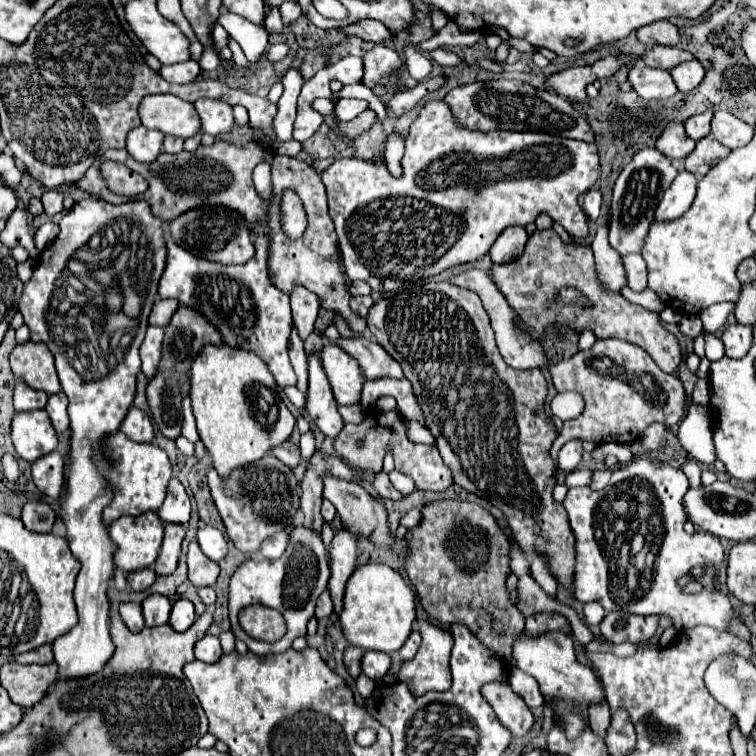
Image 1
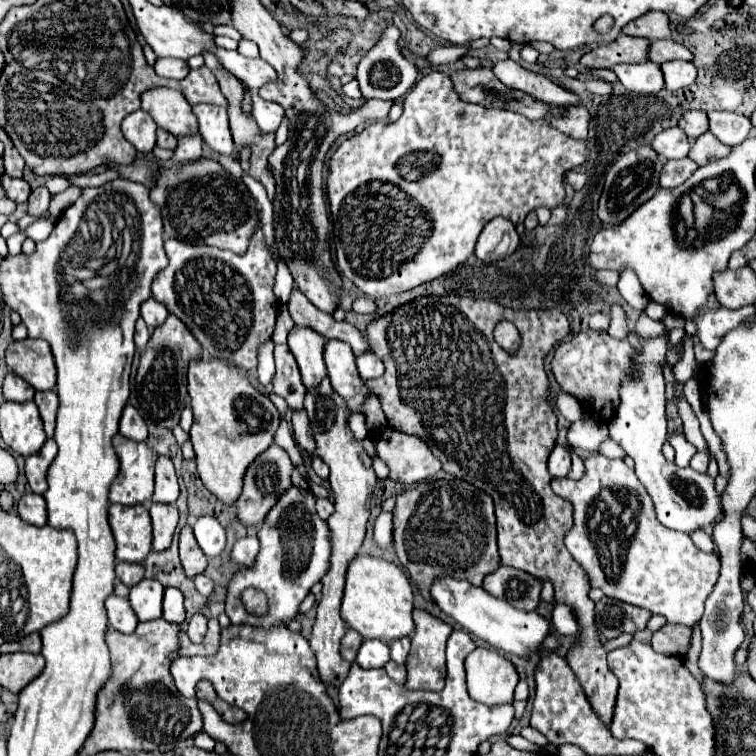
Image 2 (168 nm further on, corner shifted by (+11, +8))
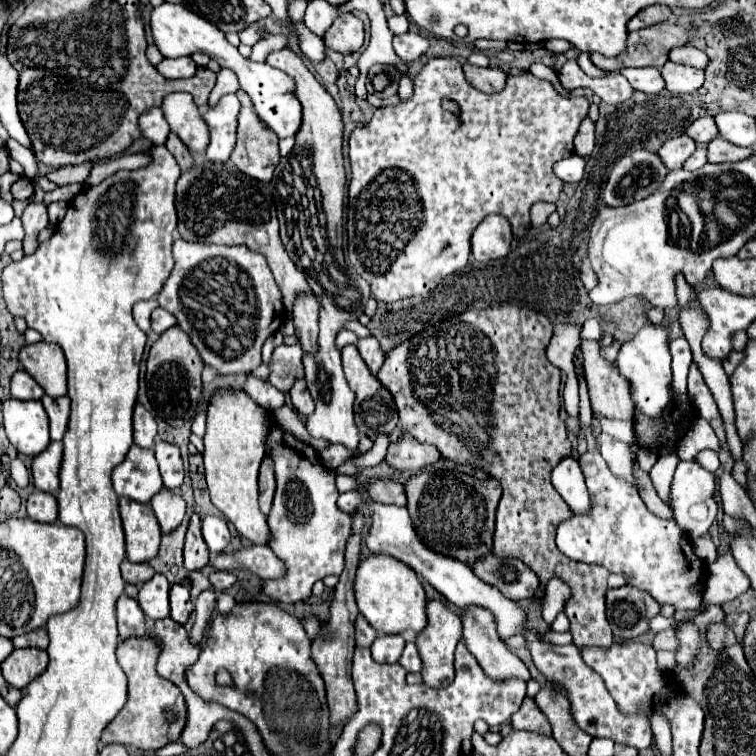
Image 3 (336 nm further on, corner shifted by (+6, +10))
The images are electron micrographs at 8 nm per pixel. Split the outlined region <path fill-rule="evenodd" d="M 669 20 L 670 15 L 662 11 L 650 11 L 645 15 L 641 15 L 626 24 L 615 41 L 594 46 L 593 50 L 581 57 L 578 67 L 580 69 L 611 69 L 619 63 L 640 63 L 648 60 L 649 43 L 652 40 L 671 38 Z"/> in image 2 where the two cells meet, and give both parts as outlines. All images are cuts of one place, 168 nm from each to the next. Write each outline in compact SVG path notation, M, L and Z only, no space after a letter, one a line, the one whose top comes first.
M650 11L626 24L621 30L621 34L631 37L643 37L643 39L650 40L650 42L671 38L669 20L669 14L662 11Z
M619 34L615 41L599 44L579 60L580 69L611 69L619 63L640 63L648 60L650 40Z

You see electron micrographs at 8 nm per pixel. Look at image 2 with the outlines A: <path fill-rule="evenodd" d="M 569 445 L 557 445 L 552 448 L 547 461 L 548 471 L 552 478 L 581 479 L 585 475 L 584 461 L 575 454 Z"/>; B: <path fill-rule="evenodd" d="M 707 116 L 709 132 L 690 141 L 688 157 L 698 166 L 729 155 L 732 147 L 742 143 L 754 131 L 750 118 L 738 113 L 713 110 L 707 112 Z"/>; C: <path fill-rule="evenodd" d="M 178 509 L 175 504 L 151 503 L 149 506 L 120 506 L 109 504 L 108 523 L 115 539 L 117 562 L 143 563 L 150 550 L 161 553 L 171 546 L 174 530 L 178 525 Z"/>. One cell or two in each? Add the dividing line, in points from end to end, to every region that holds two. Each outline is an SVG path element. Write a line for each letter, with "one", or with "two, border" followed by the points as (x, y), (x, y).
A: two, border (569, 447), (570, 468), (565, 474), (566, 477)
B: two, border (709, 132), (720, 140), (731, 147)
C: two, border (148, 507), (152, 528), (152, 549)

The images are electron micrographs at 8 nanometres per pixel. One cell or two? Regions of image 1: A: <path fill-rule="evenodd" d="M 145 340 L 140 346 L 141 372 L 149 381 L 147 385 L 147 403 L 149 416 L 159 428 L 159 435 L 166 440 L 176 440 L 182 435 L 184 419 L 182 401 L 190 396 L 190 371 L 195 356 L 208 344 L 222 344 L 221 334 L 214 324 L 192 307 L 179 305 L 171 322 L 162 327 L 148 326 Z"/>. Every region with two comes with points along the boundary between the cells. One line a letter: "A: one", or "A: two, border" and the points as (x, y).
A: two, border (164, 328), (161, 343), (161, 360), (154, 375), (148, 380)

